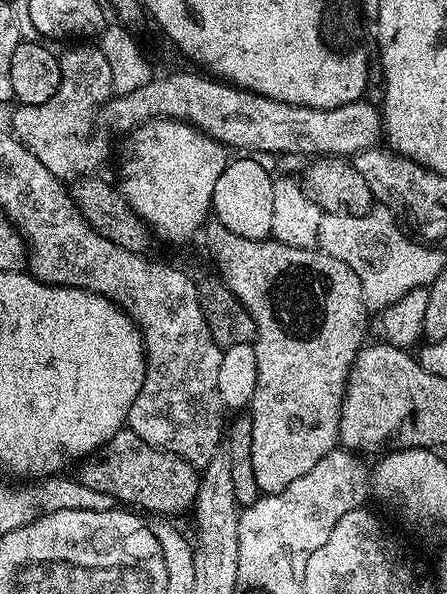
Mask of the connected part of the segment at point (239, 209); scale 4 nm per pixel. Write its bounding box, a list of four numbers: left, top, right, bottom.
[212,155,274,241]

